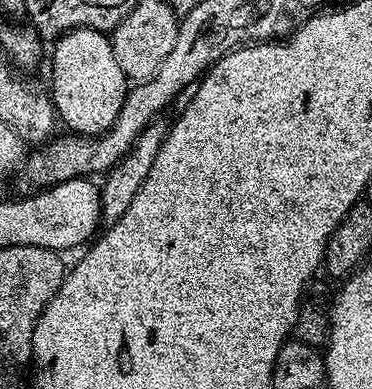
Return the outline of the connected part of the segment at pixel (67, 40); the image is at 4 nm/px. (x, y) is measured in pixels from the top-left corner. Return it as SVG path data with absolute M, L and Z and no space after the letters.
M72 28L57 40L53 41L54 53L49 53L50 76L54 79L52 99L57 119L67 124L71 133L79 136L99 136L114 127L116 118L126 101L128 81L124 70L120 70L120 62L116 62L114 45L111 37L95 28Z

